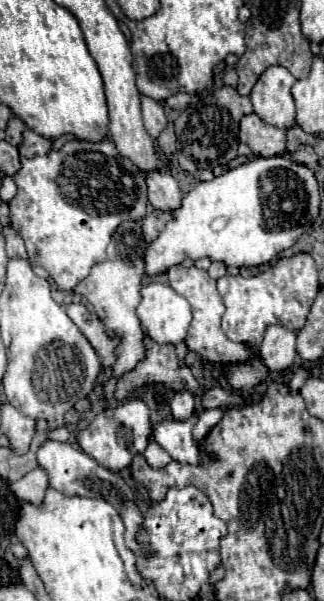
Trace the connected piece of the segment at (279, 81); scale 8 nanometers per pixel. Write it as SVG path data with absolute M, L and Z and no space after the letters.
M275 65L269 67L251 91L251 101L255 113L267 123L275 127L289 129L295 123L295 103L291 97L291 87L295 85L295 77Z

